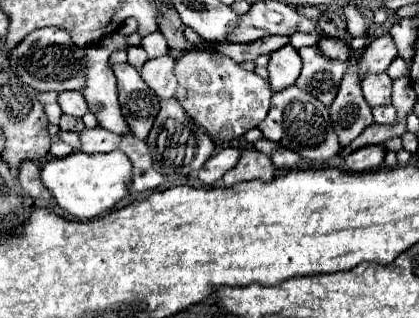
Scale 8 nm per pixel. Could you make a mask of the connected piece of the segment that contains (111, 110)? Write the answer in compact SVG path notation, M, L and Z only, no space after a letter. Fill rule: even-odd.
M112 33L102 37L98 43L90 43L86 47L86 89L82 91L82 95L88 101L90 111L96 115L100 127L116 133L116 135L130 135L130 125L126 123L120 103L118 103L118 93L116 93L116 77L112 75L112 67L108 65L108 57L114 51L124 51L126 49L126 35L122 33Z

